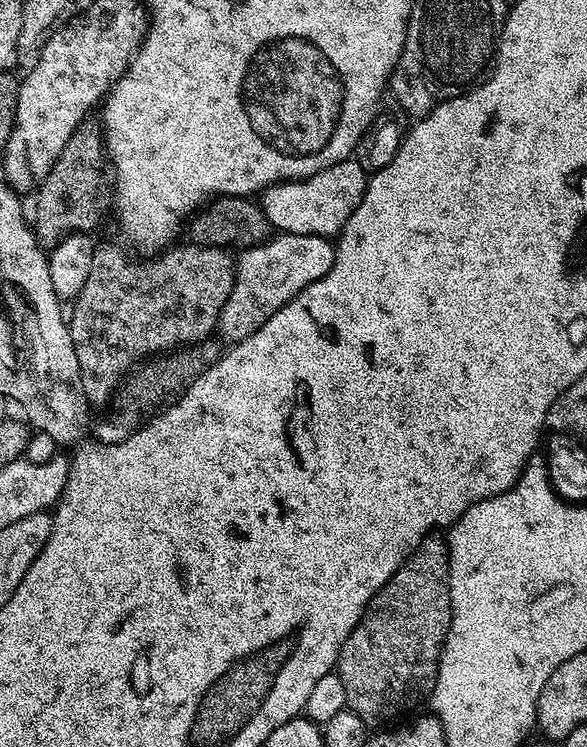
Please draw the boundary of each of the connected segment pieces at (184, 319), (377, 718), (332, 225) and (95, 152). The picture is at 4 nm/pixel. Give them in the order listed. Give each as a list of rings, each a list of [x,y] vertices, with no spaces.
[[[183,243],[169,246],[151,258],[140,258],[144,260],[131,260],[116,244],[100,244],[95,249],[86,284],[71,305],[72,316],[70,312],[67,317],[74,354],[78,354],[78,388],[89,405],[106,403],[120,376],[127,377],[141,362],[181,346],[197,345],[198,340],[216,332],[216,322],[236,277],[233,253],[226,248]]]
[[[430,534],[419,544],[404,565],[400,567],[394,575],[386,582],[386,586],[382,586],[382,590],[378,590],[378,594],[374,594],[374,598],[368,603],[368,607],[364,609],[360,616],[359,622],[354,626],[354,630],[350,634],[350,638],[346,638],[346,642],[340,651],[340,657],[336,660],[334,672],[340,676],[343,689],[346,690],[347,709],[352,711],[367,726],[380,724],[376,726],[384,726],[387,720],[392,720],[395,716],[400,716],[403,712],[408,712],[420,699],[429,697],[431,690],[435,684],[437,666],[440,664],[440,651],[444,649],[444,642],[448,637],[448,631],[452,625],[452,599],[450,598],[450,586],[448,585],[448,542],[443,535]]]
[[[354,158],[340,160],[318,170],[312,176],[271,184],[264,189],[258,203],[277,233],[314,234],[336,238],[346,226],[350,214],[354,214],[358,202],[362,202],[368,177],[369,173]]]
[[[89,118],[83,120],[78,126],[78,130],[74,130],[74,134],[70,138],[70,142],[66,142],[66,150],[62,150],[62,154],[58,154],[58,162],[54,162],[54,166],[50,170],[50,174],[39,181],[38,187],[35,189],[34,197],[36,196],[36,224],[34,220],[34,231],[37,240],[45,249],[51,250],[61,239],[75,233],[77,230],[92,230],[96,223],[100,220],[100,211],[104,208],[104,168],[106,172],[106,149],[104,146],[104,133],[101,125],[94,122],[95,119]]]

